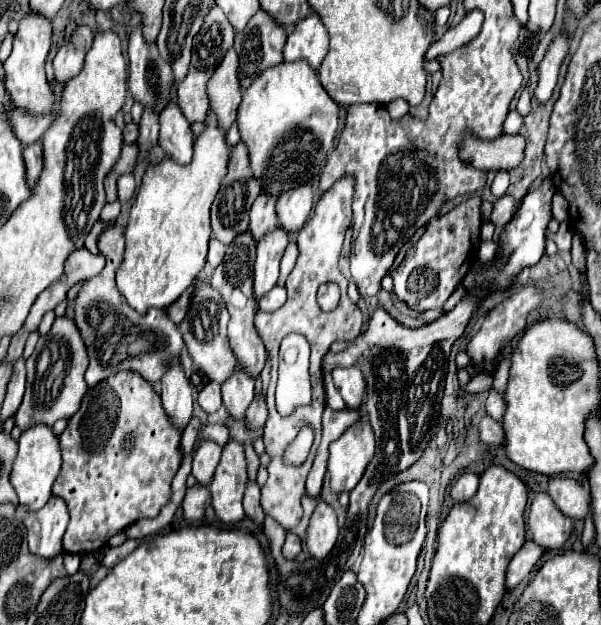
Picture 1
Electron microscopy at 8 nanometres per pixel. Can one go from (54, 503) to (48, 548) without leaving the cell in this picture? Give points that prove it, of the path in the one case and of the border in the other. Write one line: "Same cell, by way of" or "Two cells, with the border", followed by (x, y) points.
Same cell, by way of (45, 545)

